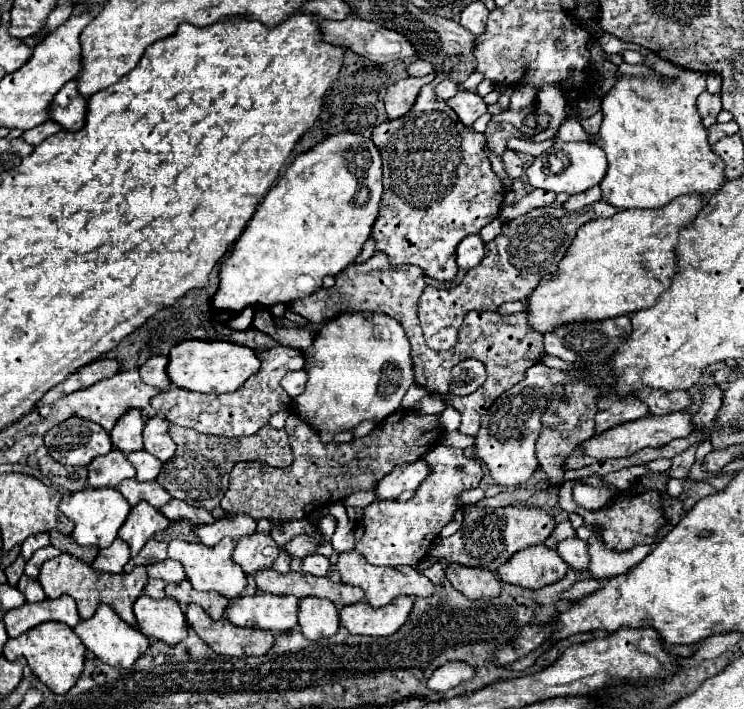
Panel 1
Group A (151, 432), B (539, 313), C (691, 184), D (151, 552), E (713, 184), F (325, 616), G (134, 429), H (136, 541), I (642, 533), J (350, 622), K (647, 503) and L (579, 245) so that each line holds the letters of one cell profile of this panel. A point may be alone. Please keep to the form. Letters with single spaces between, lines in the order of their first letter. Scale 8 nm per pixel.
A
B L
C E
D
F
G
H
I K
J

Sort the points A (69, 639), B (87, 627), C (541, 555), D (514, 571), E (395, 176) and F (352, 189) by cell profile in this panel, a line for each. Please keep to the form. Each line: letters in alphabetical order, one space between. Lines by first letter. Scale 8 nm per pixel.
A
B
C D
E
F

